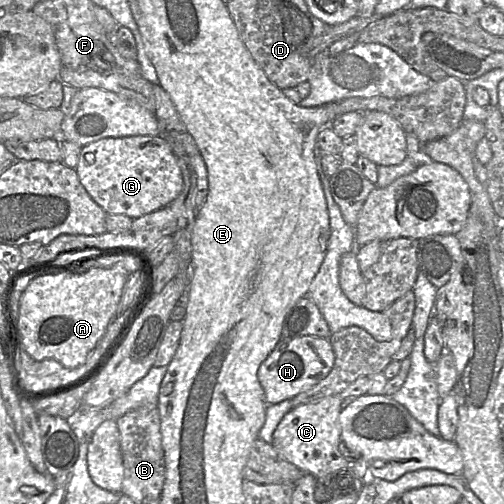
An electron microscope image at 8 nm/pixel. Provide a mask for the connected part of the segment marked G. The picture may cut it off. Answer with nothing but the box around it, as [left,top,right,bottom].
[75,136,183,219]

